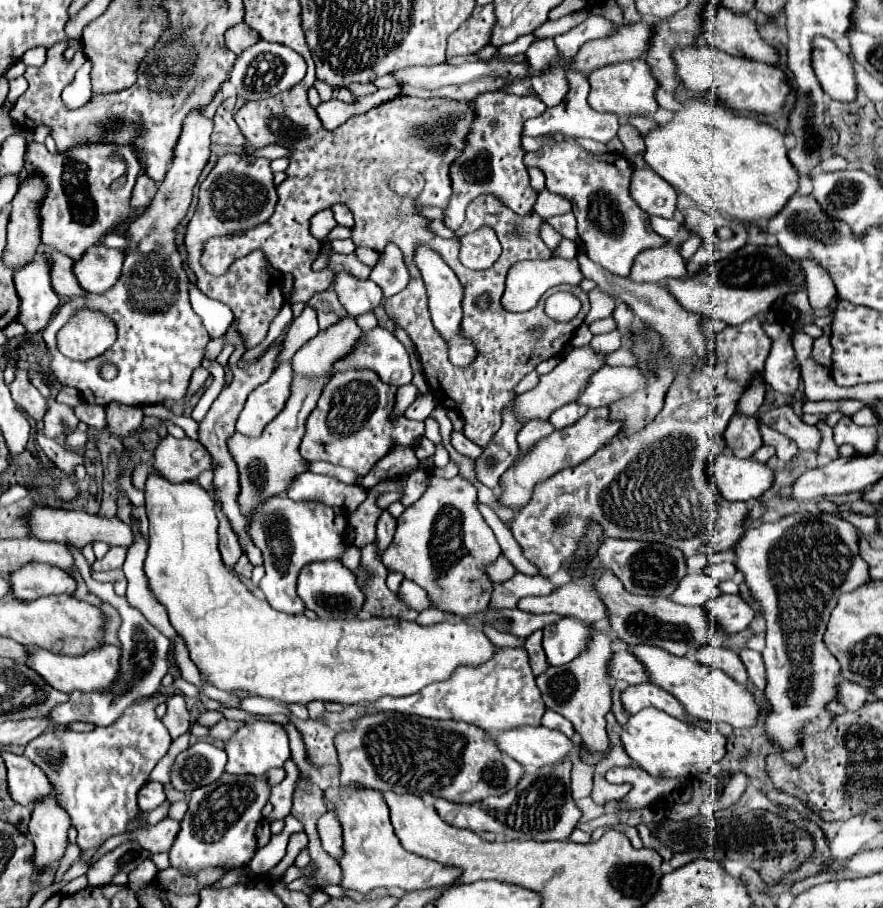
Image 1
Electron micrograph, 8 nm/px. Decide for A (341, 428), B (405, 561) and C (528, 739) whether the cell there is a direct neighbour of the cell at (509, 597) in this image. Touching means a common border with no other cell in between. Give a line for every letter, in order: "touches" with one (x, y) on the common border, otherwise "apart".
A: apart
B: touches (496, 609)
C: apart

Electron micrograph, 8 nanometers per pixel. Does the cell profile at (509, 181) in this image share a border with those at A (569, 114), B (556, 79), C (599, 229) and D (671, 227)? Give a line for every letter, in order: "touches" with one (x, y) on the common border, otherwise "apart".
A: touches (529, 119)
B: touches (541, 101)
C: touches (523, 162)
D: apart

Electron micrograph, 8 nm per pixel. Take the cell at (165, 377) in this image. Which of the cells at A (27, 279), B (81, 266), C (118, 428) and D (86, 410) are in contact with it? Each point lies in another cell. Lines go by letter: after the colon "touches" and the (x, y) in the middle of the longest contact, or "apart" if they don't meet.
A: touches (52, 315)
B: touches (114, 283)
C: touches (124, 404)
D: touches (94, 404)

